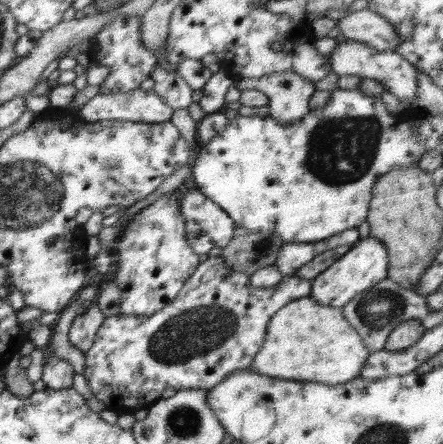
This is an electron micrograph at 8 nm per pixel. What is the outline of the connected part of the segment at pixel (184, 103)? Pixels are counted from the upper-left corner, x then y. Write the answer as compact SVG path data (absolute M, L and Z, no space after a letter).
M158 65L156 69L152 69L150 78L154 80L153 90L171 108L188 110L194 103L192 99L194 90L180 77L180 74L167 71Z

